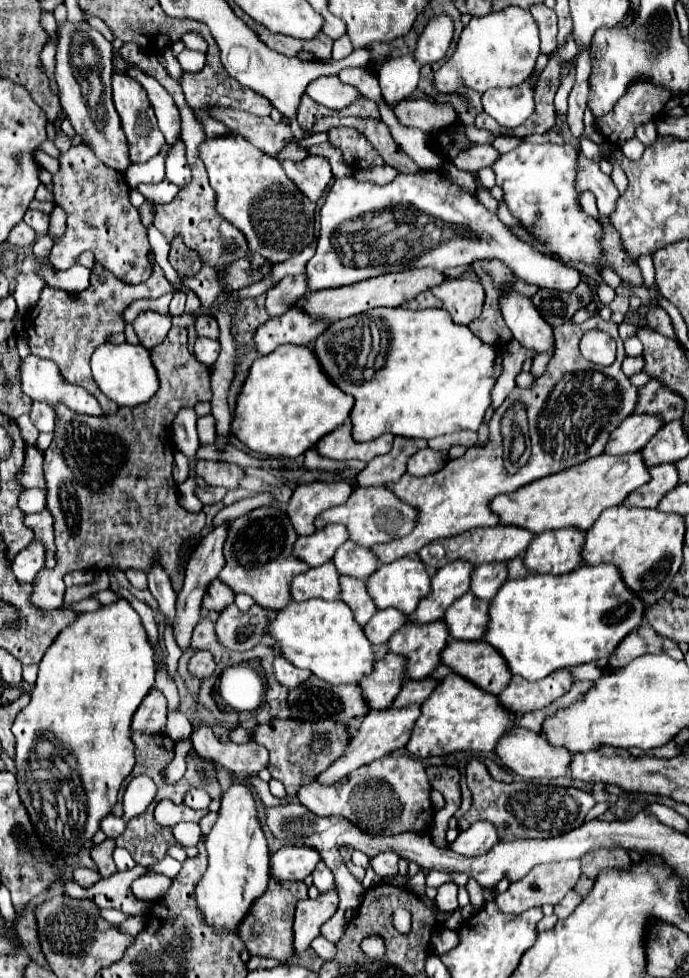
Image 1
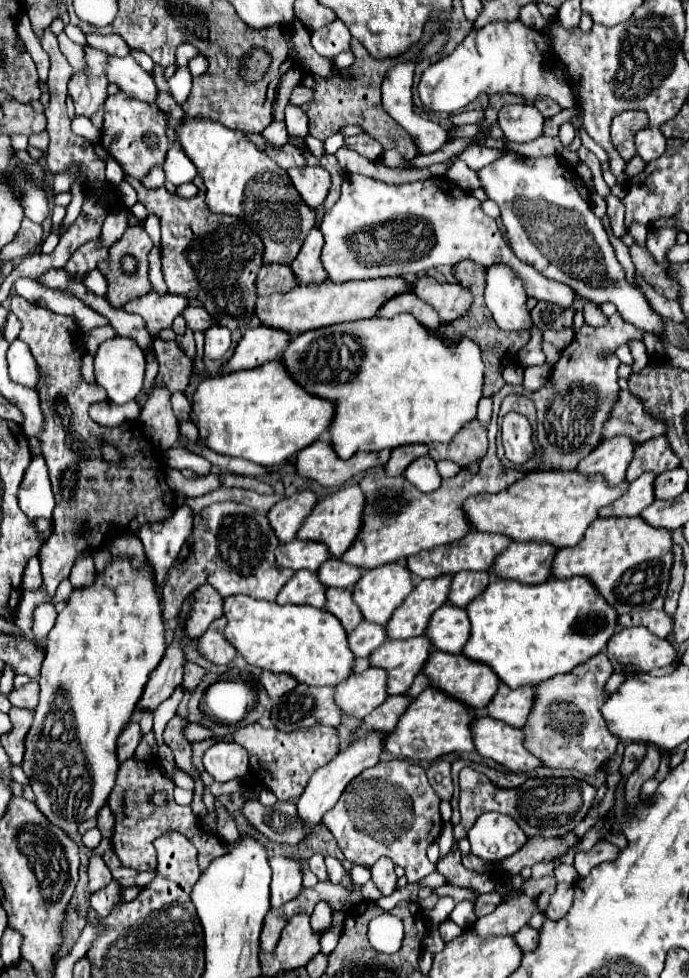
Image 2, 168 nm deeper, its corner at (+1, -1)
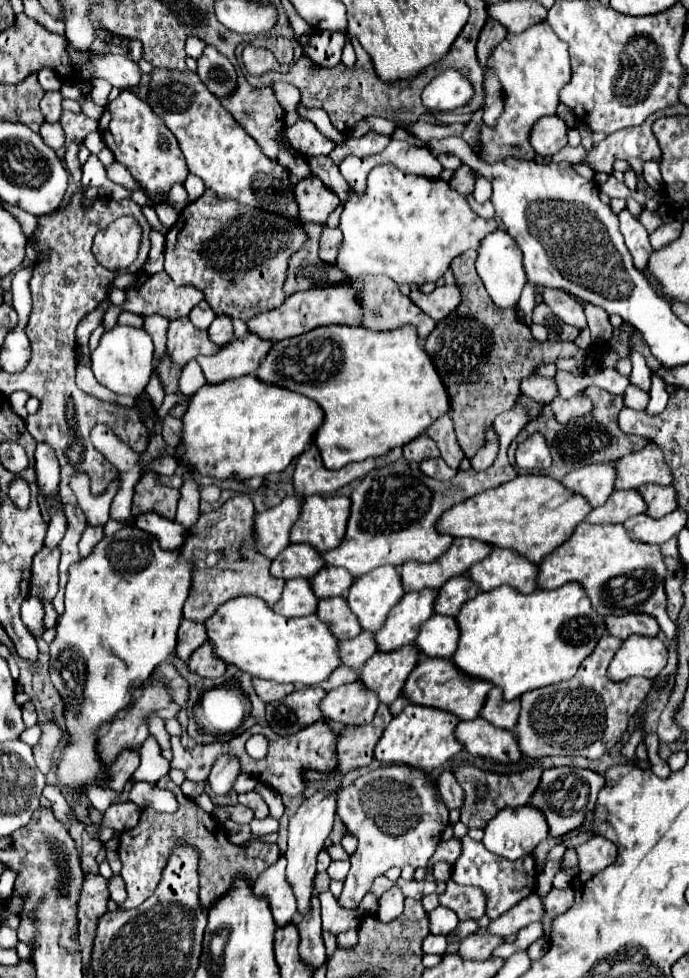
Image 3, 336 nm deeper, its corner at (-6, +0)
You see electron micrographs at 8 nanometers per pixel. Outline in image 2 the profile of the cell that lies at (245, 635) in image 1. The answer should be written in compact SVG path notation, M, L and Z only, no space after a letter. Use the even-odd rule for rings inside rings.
M220 617L216 619L208 631L198 639L200 643L200 651L214 663L218 665L224 665L224 663L230 663L238 651L234 649L234 645L224 637L224 627L226 627L226 617Z

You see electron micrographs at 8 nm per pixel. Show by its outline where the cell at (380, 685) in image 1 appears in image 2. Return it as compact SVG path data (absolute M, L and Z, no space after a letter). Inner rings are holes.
M370 667L364 673L354 673L350 679L336 687L340 709L348 715L364 719L386 701L386 683L388 673L380 667Z

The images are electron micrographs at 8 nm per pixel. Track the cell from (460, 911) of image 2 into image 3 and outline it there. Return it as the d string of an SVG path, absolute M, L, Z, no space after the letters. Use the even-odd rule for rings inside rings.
M465 920L465 922L459 922L459 926L447 936L447 942L453 944L453 942L461 942L465 940L469 934L473 934L477 930L477 922L475 920Z

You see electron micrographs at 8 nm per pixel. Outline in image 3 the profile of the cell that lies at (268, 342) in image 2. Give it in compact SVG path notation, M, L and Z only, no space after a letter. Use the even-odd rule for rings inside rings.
M247 334L241 340L231 340L223 346L217 356L197 356L205 380L209 384L219 384L223 380L239 378L257 372L257 364L265 358L265 352L271 348L271 342L261 340L255 334Z

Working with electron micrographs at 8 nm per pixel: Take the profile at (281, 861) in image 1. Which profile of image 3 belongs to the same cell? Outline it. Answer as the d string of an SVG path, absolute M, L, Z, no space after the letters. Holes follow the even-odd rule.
M281 856L273 868L267 868L253 886L253 894L257 898L265 898L269 902L273 920L279 928L291 922L297 912L297 902L293 900L293 890L285 884L285 858Z

